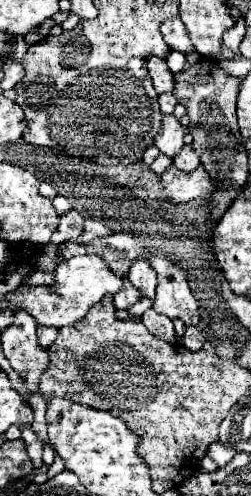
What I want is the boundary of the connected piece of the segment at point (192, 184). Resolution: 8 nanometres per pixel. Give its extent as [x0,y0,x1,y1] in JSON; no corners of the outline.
[160,164,214,204]

